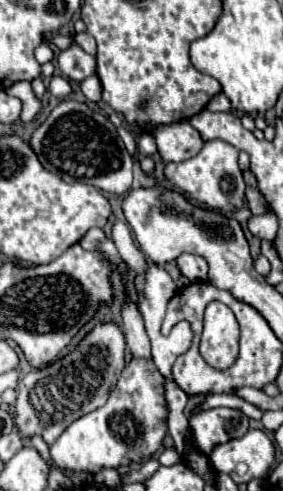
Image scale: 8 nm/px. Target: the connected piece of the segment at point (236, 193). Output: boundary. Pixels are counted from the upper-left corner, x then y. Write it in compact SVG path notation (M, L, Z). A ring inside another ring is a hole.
M211 140L205 142L205 146L199 150L195 158L189 158L179 164L167 164L165 176L175 184L177 190L181 190L193 202L205 204L213 210L233 212L237 208L243 208L245 200L245 182L237 164L237 156L239 152L231 144L223 140Z

